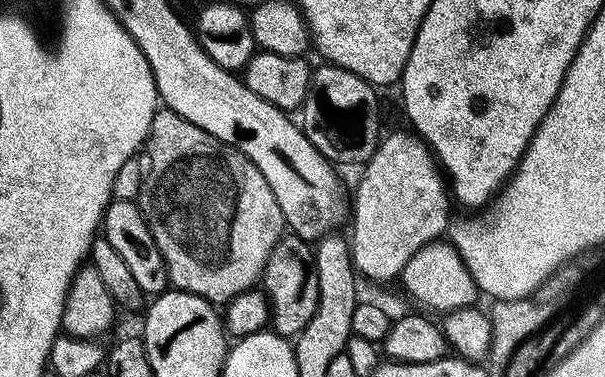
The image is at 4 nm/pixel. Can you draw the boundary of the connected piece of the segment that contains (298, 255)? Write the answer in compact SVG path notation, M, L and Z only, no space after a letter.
M286 234L275 244L267 259L261 276L263 291L268 294L269 304L272 308L270 314L270 326L277 336L285 338L296 338L306 326L319 307L320 284L314 264L314 252L311 245L295 234Z

